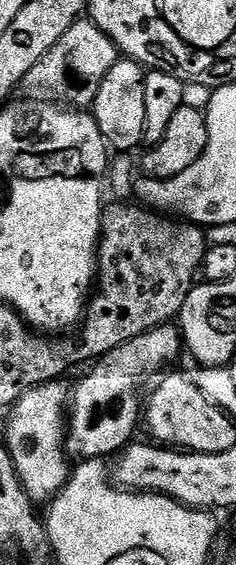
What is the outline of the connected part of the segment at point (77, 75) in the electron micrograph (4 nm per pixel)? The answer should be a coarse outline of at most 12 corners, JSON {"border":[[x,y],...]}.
{"border":[[71,24],[27,72],[33,100],[92,107],[117,45]]}

